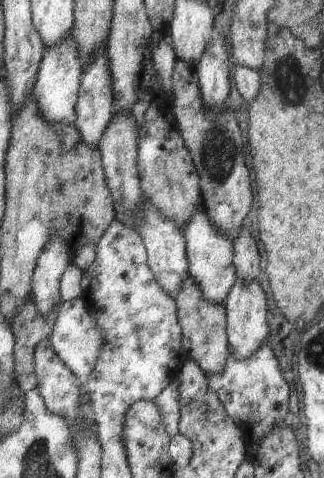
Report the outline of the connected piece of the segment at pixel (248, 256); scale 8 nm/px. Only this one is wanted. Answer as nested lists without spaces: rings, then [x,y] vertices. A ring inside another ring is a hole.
[[[244,222],[240,234],[232,241],[232,262],[236,279],[250,282],[260,274],[259,255],[255,241],[251,239],[248,222]]]

